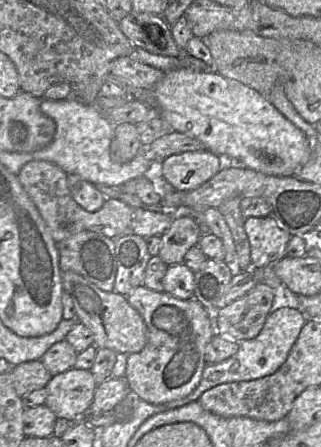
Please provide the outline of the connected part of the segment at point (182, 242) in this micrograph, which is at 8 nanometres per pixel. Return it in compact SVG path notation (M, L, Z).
M189 214L176 215L161 235L158 256L167 266L182 263L187 251L197 246L199 239L198 221Z

